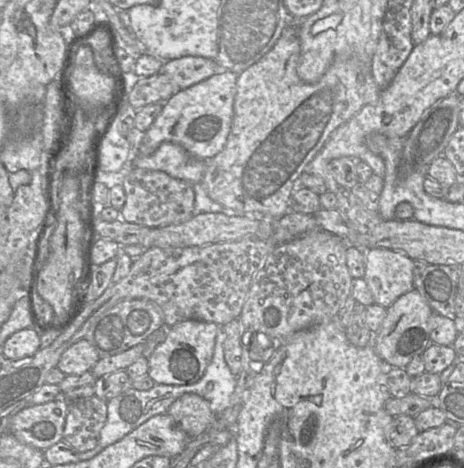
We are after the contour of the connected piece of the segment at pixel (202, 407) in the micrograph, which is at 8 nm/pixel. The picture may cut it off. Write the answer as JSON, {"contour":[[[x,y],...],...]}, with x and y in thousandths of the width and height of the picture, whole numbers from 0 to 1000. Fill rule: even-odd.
{"contour":[[[399,840],[377,855],[360,880],[409,938],[435,927],[461,900],[450,859],[418,840]]]}

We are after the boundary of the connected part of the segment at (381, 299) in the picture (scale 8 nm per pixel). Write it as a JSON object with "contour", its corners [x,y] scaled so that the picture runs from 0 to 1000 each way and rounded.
{"contour":[[[834,530],[787,536],[787,598],[806,650],[838,656],[862,632],[892,618],[892,556]]]}

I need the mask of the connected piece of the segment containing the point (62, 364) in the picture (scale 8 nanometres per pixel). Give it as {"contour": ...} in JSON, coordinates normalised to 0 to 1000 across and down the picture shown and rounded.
{"contour":[[[181,722],[153,737],[129,763],[123,786],[147,801],[196,793],[213,769],[207,746]]]}

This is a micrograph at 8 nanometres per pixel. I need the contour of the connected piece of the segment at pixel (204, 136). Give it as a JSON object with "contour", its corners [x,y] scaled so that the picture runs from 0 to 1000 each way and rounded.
{"contour":[[[474,147],[474,154],[409,184],[403,188],[397,188],[375,203],[371,203],[358,218],[353,220],[330,220],[330,222],[349,222],[349,235],[343,241],[343,246],[336,250],[336,254],[330,259],[325,269],[308,284],[304,286],[304,295],[300,299],[300,314],[295,323],[291,325],[295,331],[323,331],[328,329],[351,303],[375,303],[379,308],[390,310],[397,318],[401,318],[409,331],[414,331],[420,338],[446,342],[466,329],[470,329],[485,312],[489,293],[496,280],[496,269],[502,252],[502,226],[504,226],[504,209],[509,199],[509,171],[511,171],[513,158],[494,152],[494,150],[478,150]]]}

